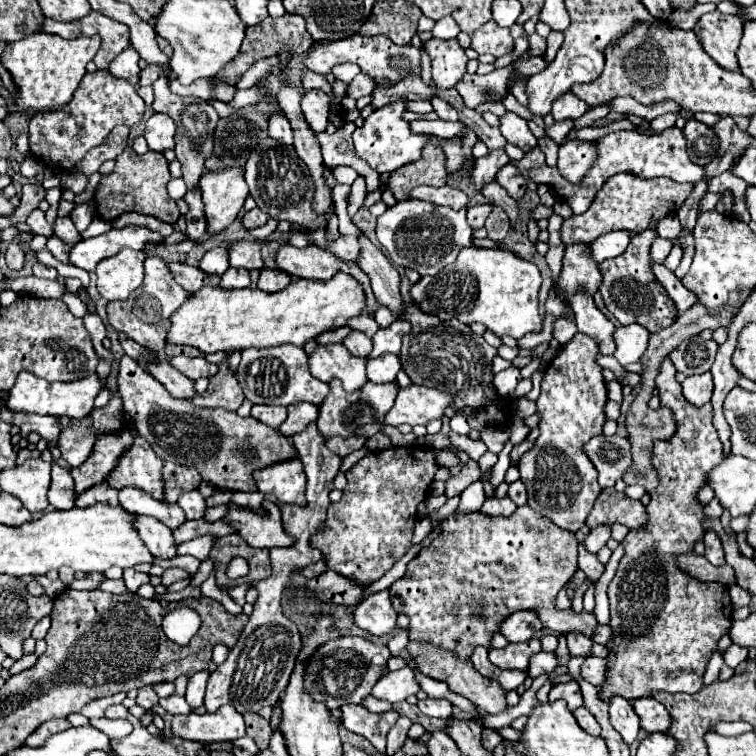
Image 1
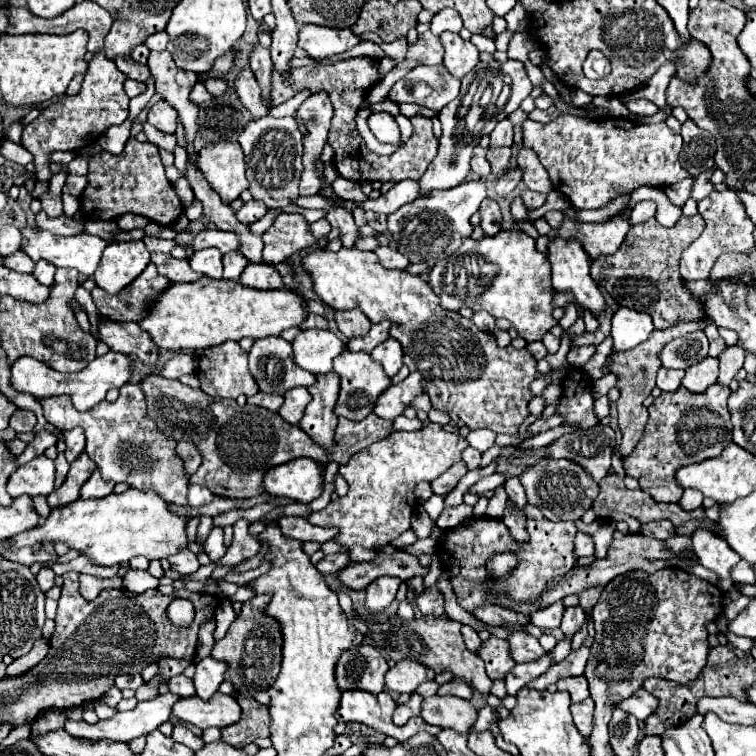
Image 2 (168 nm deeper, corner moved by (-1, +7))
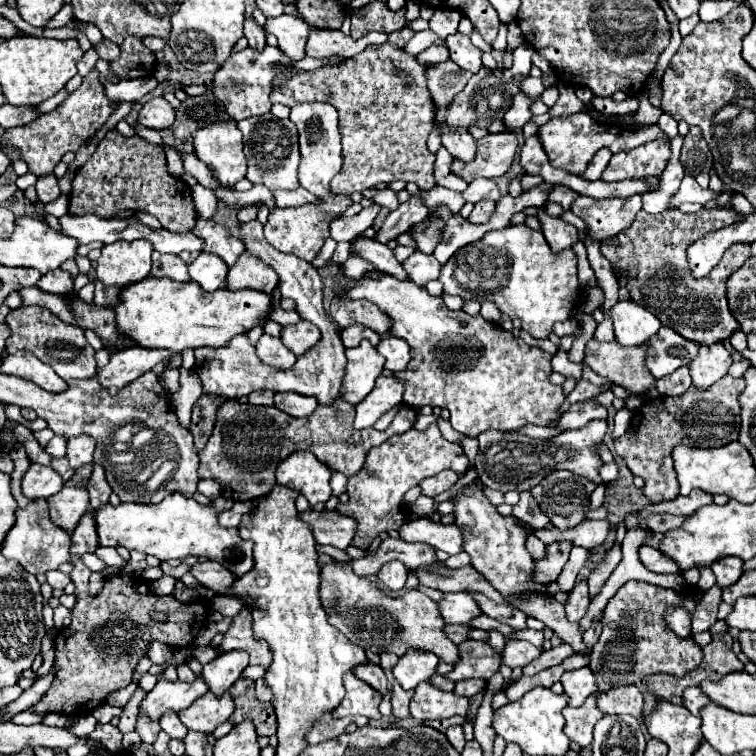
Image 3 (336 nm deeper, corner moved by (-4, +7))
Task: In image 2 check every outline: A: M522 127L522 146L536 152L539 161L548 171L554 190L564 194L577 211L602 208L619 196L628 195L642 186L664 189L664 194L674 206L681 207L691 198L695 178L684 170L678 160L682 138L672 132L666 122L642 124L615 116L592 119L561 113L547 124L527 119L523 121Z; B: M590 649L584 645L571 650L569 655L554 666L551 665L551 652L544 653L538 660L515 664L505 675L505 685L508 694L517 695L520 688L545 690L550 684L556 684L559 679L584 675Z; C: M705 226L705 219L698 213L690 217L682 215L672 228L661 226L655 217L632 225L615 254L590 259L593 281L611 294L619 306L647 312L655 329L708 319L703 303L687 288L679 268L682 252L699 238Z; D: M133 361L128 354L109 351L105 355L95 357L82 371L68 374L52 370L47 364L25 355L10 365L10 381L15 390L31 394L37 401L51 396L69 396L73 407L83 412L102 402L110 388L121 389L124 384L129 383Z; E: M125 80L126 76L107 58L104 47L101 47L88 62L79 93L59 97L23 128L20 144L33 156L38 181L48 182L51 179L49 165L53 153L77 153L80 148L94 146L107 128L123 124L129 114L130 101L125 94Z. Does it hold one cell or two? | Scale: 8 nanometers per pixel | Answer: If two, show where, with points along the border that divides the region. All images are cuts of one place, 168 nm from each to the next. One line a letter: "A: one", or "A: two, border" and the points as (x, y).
A: two, border (689, 176), (685, 176), (670, 186), (663, 188)
B: two, border (552, 665), (538, 675), (525, 686)
C: one
D: one
E: one

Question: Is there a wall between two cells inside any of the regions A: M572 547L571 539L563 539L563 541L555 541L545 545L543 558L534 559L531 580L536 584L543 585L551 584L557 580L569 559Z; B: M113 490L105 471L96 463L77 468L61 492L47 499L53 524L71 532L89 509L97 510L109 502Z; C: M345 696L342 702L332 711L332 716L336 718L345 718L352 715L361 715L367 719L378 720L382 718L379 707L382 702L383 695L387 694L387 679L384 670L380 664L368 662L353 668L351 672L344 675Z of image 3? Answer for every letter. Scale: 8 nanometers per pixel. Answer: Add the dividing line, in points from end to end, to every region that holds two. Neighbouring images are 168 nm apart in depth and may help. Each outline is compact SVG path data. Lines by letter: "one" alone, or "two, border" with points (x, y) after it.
A: one
B: two, border (93, 463), (91, 474), (85, 486), (91, 508)
C: two, border (351, 672), (367, 683), (383, 694)

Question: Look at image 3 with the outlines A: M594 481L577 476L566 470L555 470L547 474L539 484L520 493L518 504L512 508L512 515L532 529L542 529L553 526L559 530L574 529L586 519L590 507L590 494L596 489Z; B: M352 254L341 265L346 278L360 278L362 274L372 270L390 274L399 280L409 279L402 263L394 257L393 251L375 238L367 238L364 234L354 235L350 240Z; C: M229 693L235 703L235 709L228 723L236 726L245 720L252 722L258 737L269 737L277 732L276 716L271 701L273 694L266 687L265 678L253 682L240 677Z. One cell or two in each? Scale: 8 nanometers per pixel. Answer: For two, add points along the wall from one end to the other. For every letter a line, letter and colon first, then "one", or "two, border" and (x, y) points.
A: two, border (530, 491), (531, 496), (548, 518), (551, 525)
B: two, border (352, 254), (362, 257), (375, 269)
C: two, border (255, 682), (254, 694), (260, 700), (270, 702)

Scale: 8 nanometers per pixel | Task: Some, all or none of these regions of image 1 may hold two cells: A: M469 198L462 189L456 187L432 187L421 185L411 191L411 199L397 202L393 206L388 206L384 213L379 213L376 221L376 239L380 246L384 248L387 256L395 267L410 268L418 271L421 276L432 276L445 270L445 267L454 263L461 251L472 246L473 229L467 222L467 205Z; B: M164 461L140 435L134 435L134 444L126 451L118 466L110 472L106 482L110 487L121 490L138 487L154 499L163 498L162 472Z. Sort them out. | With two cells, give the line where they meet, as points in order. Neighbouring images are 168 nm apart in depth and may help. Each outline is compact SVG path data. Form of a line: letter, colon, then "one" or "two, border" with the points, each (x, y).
A: two, border (411, 198), (428, 200), (435, 204), (450, 206), (455, 209), (466, 208)
B: one

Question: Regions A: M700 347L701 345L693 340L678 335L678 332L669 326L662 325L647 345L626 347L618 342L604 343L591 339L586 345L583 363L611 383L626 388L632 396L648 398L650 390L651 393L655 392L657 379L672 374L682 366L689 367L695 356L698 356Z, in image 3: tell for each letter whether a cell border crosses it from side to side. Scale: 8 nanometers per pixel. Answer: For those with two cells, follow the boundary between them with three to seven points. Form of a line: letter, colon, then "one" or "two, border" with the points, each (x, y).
A: two, border (648, 344), (644, 361), (647, 369), (656, 379)

